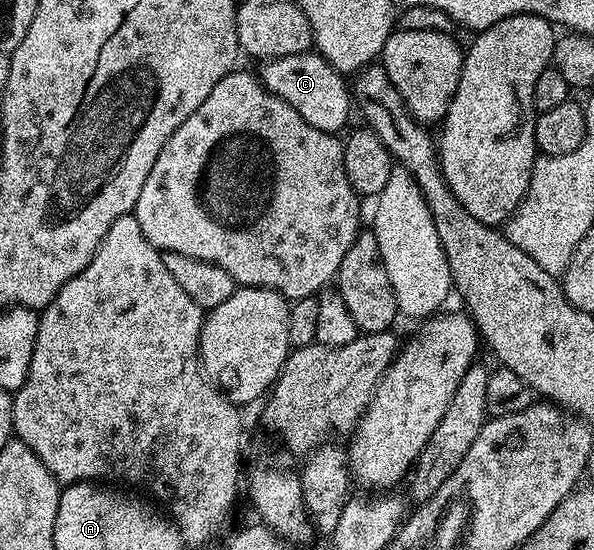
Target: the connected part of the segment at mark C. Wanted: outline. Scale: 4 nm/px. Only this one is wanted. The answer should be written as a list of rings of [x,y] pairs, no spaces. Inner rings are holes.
[[[308,50],[298,55],[266,59],[262,67],[265,68],[259,71],[259,78],[265,88],[287,105],[291,105],[291,109],[295,109],[299,117],[307,121],[307,125],[315,125],[315,129],[334,133],[346,130],[349,107],[351,111],[351,87],[346,76],[334,69],[322,55]]]

